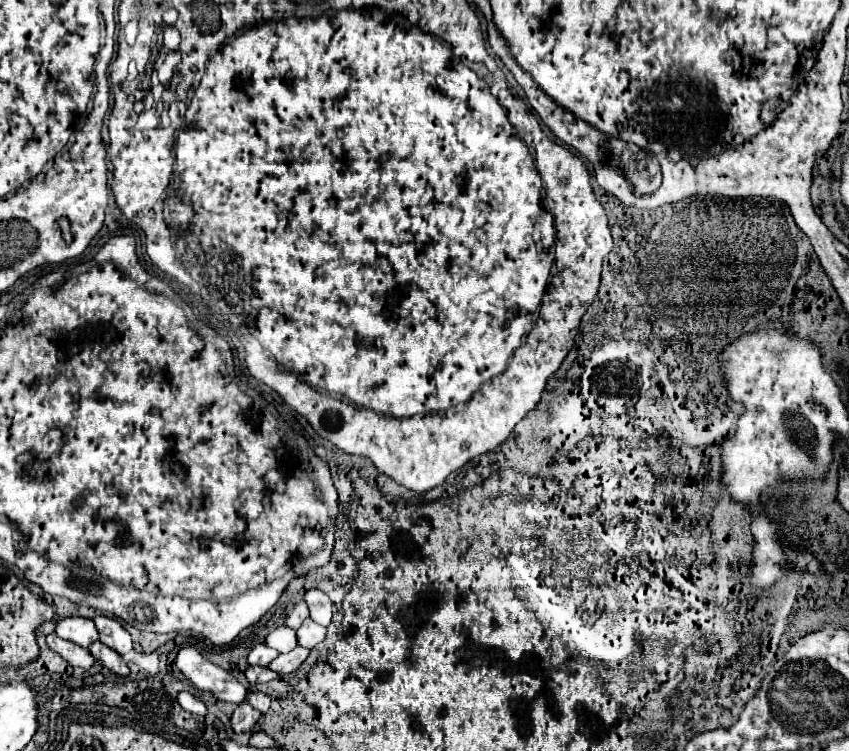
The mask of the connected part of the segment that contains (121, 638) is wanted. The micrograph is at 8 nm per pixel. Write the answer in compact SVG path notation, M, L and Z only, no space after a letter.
M100 615L100 617L94 619L94 625L96 625L98 633L100 633L100 641L104 645L108 645L110 649L114 649L116 653L126 655L132 649L132 637L130 637L130 633L116 619Z

